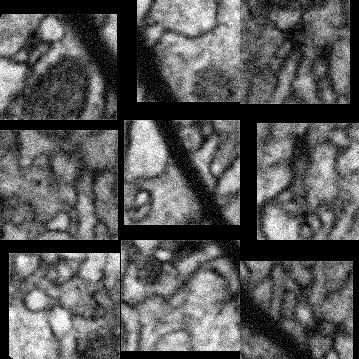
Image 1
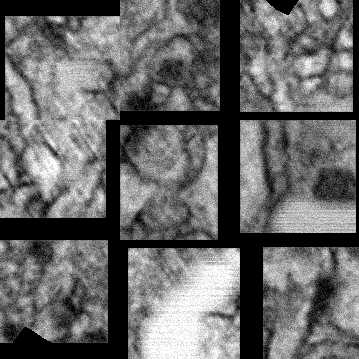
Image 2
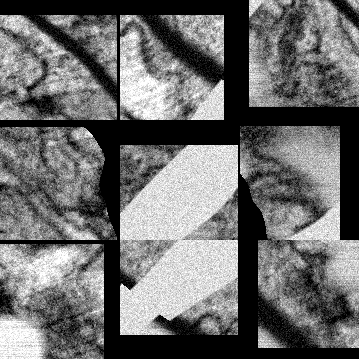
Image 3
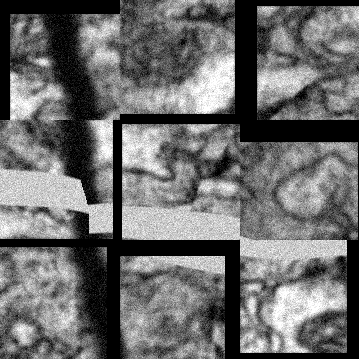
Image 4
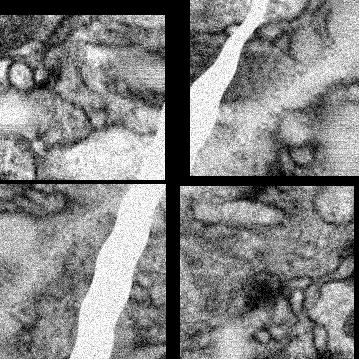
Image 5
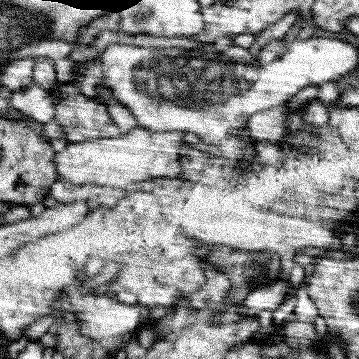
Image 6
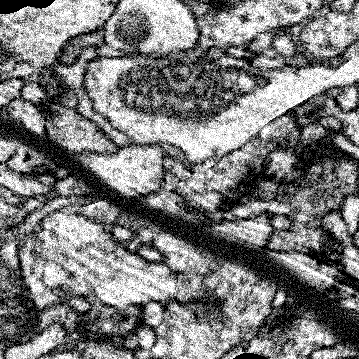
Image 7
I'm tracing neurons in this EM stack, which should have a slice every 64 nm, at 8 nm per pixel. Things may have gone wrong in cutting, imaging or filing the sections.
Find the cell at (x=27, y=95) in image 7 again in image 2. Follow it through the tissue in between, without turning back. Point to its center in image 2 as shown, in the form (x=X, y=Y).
(x=342, y=84)

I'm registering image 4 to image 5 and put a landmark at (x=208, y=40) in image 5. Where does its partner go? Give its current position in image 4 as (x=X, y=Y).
(x=174, y=24)

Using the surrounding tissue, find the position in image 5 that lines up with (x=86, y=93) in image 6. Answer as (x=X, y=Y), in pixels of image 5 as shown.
(x=62, y=93)

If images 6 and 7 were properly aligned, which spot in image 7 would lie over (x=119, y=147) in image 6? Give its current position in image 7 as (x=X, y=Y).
(x=108, y=161)

